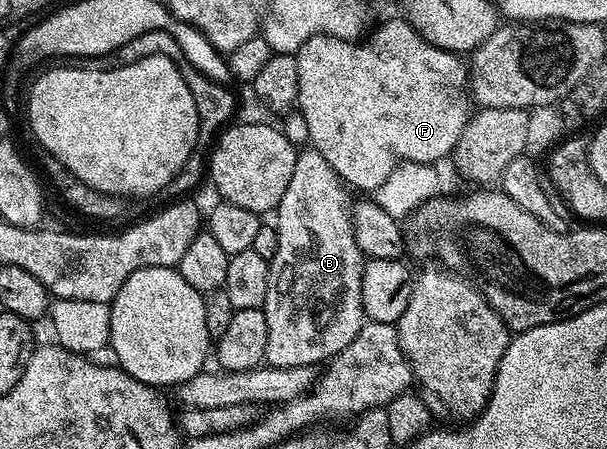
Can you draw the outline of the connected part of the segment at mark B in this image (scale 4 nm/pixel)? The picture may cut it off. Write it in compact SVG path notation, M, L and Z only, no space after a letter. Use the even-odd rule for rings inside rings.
M313 148L303 149L292 171L288 192L280 200L276 211L278 247L270 264L266 319L268 320L268 348L266 362L271 366L317 367L334 358L360 332L364 325L362 312L362 268L364 256L354 235L351 203L346 203L347 187L328 160Z

